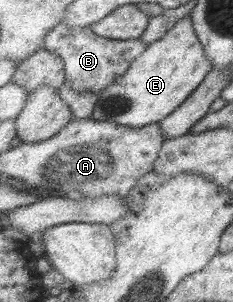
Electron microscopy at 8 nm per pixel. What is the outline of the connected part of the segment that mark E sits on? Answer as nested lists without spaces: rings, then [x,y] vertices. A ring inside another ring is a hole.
[[[189,16],[180,18],[160,39],[146,45],[142,52],[119,76],[116,81],[108,85],[103,92],[97,94],[97,99],[89,118],[112,122],[116,125],[128,126],[129,128],[141,128],[153,123],[158,123],[166,118],[195,88],[199,82],[210,72],[212,66],[206,58],[200,41],[192,28]]]

